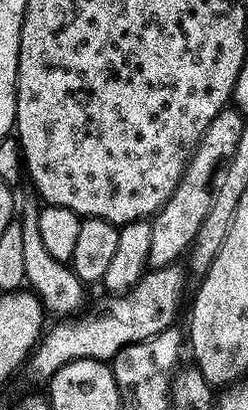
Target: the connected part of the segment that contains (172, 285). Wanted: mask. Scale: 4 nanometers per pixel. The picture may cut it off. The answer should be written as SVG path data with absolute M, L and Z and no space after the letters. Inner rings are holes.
M173 264L167 266L166 268L158 268L157 270L149 269L147 272L140 277L139 282L136 283L132 289L125 294L125 297L128 299L128 302L116 302L116 306L112 306L112 314L105 314L102 310L96 312L96 322L87 322L84 318L84 326L76 326L76 330L57 330L56 334L52 334L52 338L42 338L42 341L35 347L34 353L32 356L36 360L36 369L31 373L34 374L38 370L40 370L39 374L37 374L36 378L40 380L48 379L48 370L57 370L62 364L66 364L67 362L73 362L76 358L99 358L101 360L110 360L114 355L120 351L122 348L126 348L130 344L134 344L135 342L144 342L148 338L153 338L154 336L158 336L158 332L162 332L163 330L173 329L177 325L176 317L180 314L180 305L184 302L184 274L186 278L186 270L183 265Z

